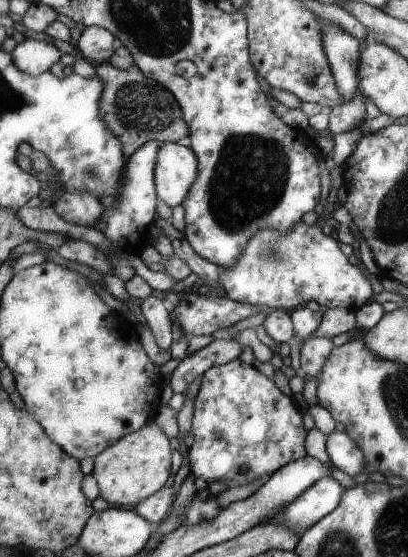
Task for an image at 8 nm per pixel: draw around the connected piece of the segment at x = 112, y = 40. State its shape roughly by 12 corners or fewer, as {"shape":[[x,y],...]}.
{"shape":[[85,27],[77,45],[92,65],[107,63],[120,46],[113,34]]}

